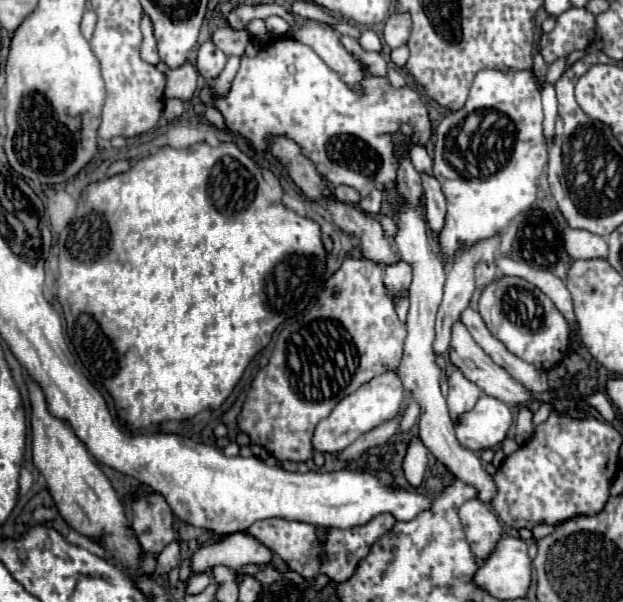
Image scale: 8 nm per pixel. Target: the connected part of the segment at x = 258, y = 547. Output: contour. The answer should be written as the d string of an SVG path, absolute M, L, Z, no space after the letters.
M232 533L220 543L204 545L190 557L190 571L206 573L214 579L212 569L224 565L232 571L244 565L262 565L270 561L270 549L258 543L248 533Z

